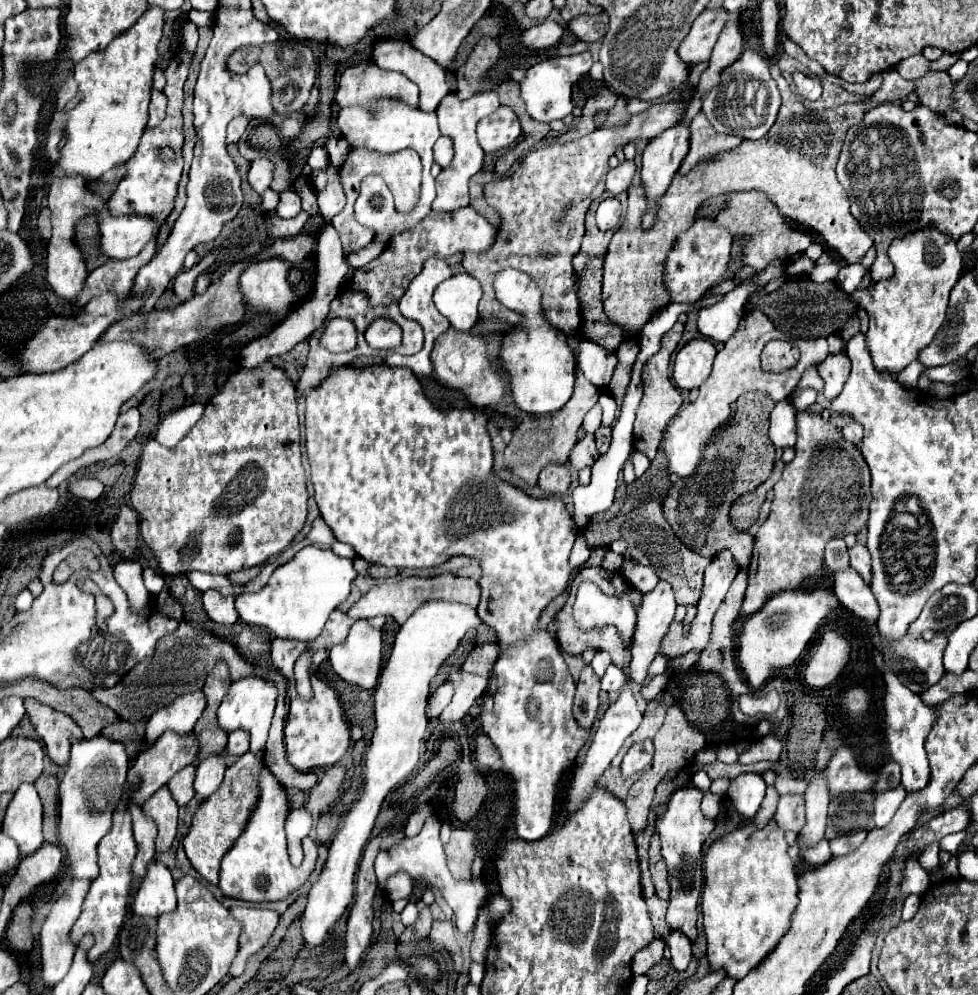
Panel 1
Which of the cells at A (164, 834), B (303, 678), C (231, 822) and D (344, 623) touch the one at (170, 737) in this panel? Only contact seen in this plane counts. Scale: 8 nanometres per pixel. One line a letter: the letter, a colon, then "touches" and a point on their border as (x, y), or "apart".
A: touches (152, 793)
B: apart
C: apart
D: apart

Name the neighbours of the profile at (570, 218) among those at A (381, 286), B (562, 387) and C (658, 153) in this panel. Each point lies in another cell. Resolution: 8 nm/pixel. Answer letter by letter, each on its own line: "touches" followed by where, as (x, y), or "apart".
A: touches (486, 249)
B: touches (516, 311)
C: touches (665, 129)

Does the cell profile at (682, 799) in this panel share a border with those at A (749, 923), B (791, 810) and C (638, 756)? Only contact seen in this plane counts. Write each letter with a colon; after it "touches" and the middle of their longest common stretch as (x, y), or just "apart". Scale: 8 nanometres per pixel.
A: touches (703, 870)
B: apart
C: apart

